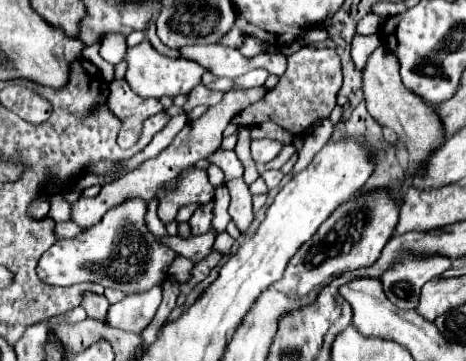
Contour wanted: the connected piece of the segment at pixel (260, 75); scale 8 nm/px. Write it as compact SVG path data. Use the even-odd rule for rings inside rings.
M252 69L250 73L246 73L246 75L242 75L242 77L238 79L238 89L248 89L248 87L260 87L260 85L264 85L266 77L268 77L266 69Z

